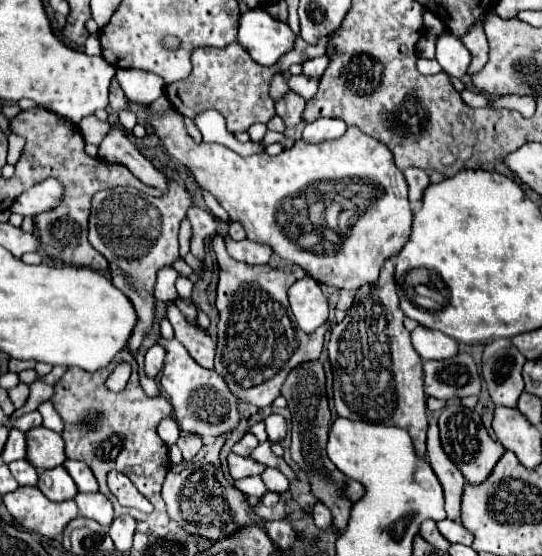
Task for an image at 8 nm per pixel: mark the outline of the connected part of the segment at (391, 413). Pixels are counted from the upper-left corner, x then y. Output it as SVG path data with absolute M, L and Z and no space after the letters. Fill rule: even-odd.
M388 258L384 268L380 270L380 278L376 284L364 284L354 294L354 304L346 312L346 318L332 328L328 352L334 370L334 402L338 416L368 420L384 426L398 426L410 432L412 444L418 456L426 456L426 430L428 430L428 414L426 414L426 394L424 394L424 370L422 358L416 354L410 342L410 332L402 324L404 314L400 312L400 300L396 296L394 286L394 262Z

